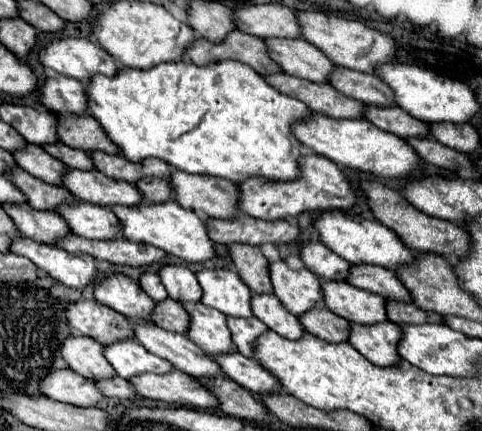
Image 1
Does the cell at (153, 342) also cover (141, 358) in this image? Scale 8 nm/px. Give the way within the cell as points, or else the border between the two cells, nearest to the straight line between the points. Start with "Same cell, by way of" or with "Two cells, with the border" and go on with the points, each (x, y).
Two cells, with the border (134, 338), (149, 353), (171, 362), (174, 370)

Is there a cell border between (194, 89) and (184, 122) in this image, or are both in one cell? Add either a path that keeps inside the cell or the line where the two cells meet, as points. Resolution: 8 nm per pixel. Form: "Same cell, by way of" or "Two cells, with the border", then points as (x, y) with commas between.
Same cell, by way of (190, 107)

